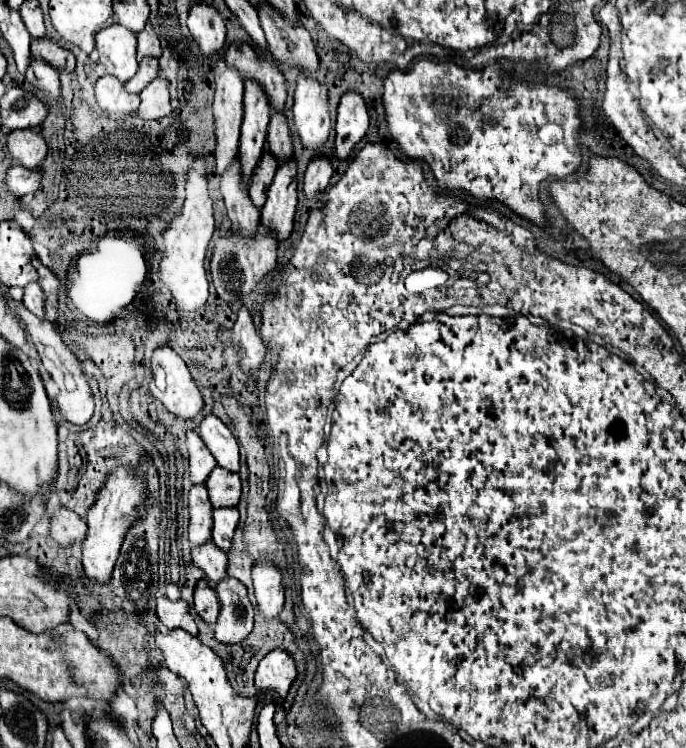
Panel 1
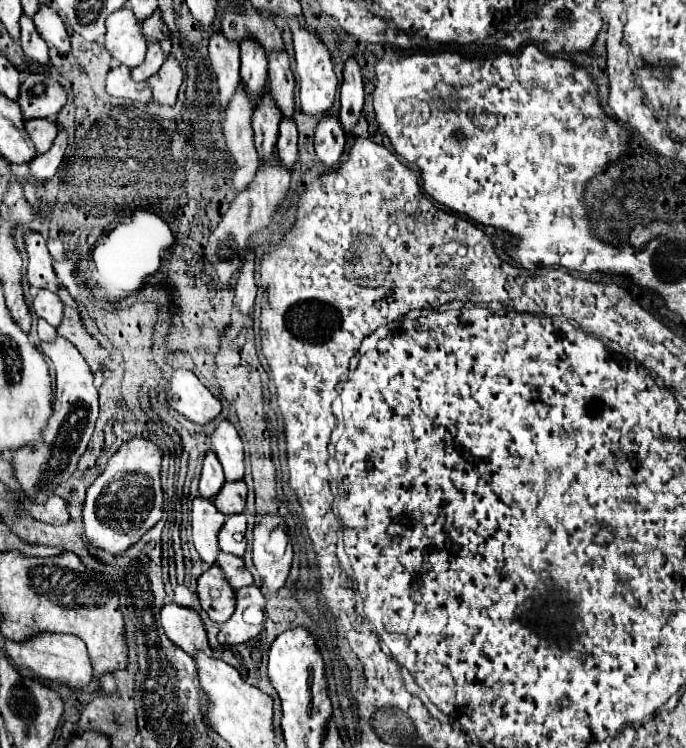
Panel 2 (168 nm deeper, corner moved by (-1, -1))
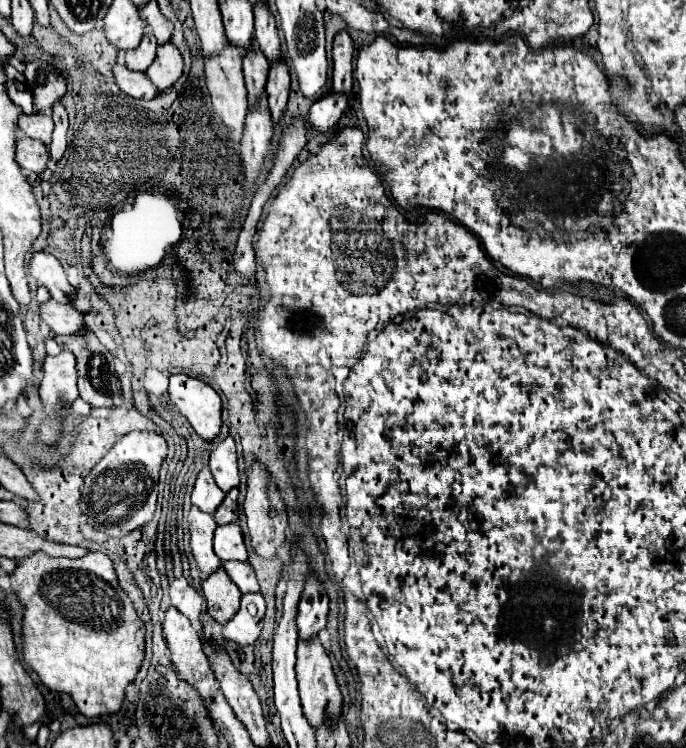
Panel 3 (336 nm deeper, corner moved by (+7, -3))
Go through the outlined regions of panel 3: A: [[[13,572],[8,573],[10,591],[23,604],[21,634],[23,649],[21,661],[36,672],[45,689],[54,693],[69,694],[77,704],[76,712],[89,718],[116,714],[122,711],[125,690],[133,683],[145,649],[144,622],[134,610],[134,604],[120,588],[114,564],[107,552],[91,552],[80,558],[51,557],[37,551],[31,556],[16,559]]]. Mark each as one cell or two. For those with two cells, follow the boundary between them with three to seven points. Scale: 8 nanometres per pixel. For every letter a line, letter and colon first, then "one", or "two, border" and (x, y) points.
A: one

